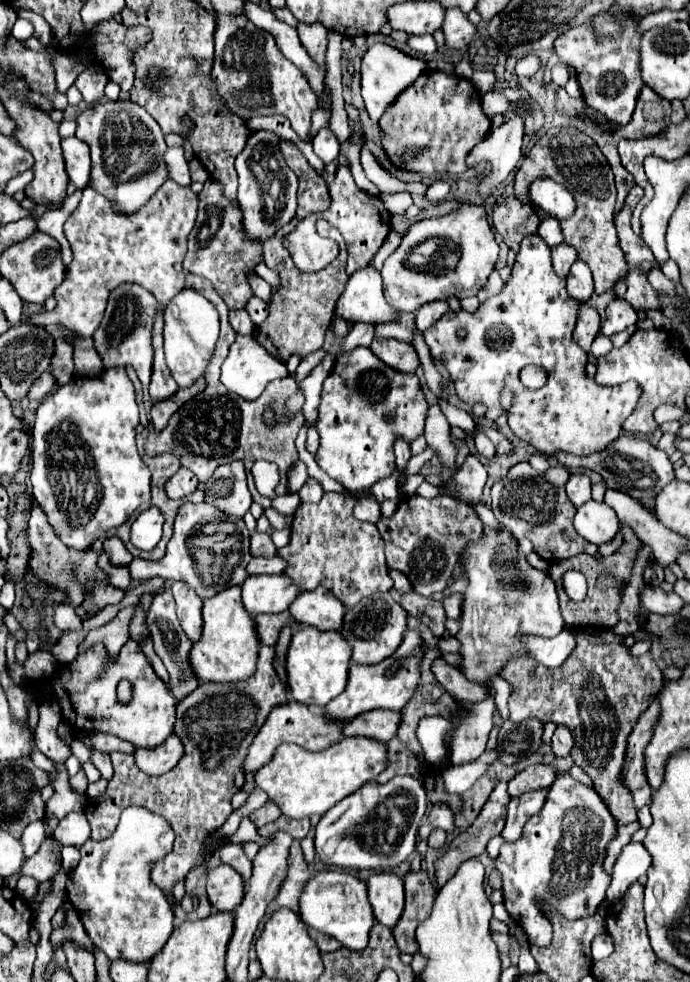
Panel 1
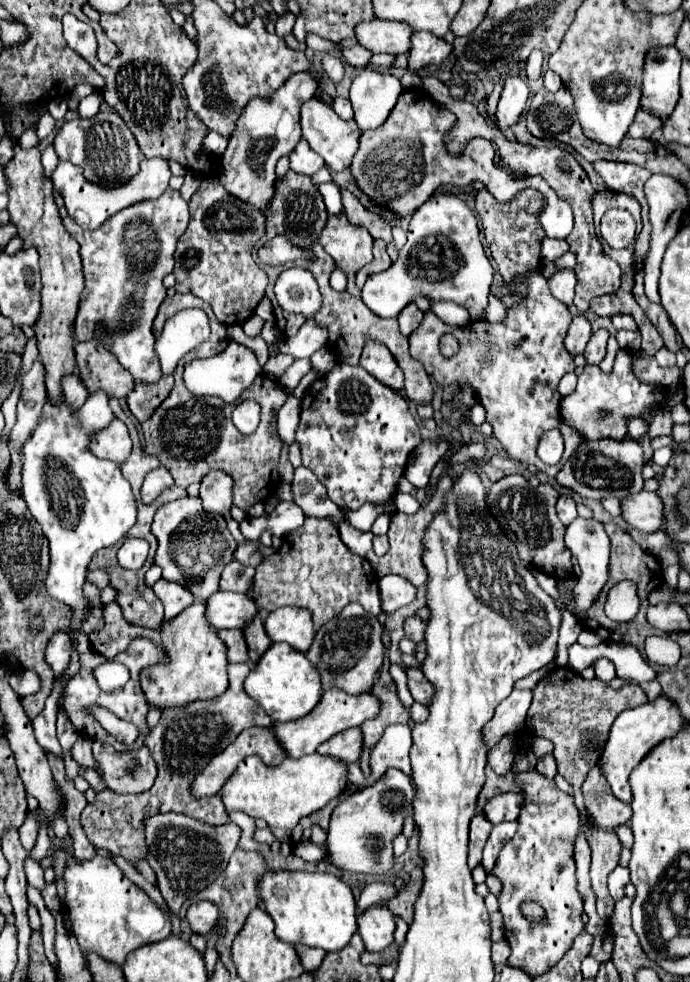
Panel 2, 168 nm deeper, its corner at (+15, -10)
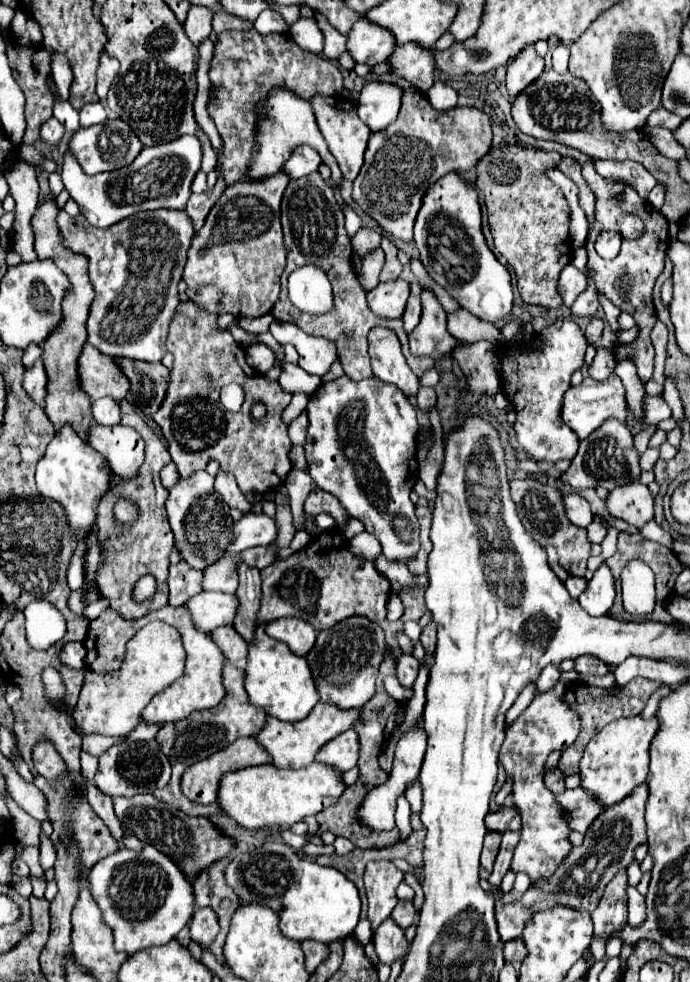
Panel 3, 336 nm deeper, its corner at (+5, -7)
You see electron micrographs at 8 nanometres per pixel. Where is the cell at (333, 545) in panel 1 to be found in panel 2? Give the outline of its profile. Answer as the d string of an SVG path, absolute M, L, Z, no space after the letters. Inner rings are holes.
M307 518L301 528L287 534L281 548L263 558L263 562L257 566L253 588L259 612L273 612L281 606L307 608L317 628L341 614L351 598L367 612L373 612L375 616L381 614L377 574L365 558L353 554L341 542L337 526L331 520Z

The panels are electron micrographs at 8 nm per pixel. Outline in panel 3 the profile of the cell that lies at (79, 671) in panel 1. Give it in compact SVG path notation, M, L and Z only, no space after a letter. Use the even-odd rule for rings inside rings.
M161 621L149 623L127 643L127 653L121 669L111 673L97 673L93 669L85 671L83 687L71 717L79 727L85 729L85 733L109 735L127 741L129 733L143 721L141 713L151 697L167 687L171 681L175 681L183 673L183 667L185 649L179 631Z

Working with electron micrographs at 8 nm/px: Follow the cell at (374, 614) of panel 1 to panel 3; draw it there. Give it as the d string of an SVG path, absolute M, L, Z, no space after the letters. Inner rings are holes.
M349 617L331 629L317 635L315 647L309 651L307 661L315 677L323 703L339 705L341 709L363 707L375 695L375 679L385 655L385 633L367 617Z

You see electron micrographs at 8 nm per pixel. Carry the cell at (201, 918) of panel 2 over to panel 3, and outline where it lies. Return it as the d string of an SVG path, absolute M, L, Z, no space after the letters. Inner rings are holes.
M203 907L203 909L197 909L193 913L189 929L191 929L191 939L197 941L199 945L207 947L207 945L211 945L211 941L219 933L219 919L217 919L213 909Z

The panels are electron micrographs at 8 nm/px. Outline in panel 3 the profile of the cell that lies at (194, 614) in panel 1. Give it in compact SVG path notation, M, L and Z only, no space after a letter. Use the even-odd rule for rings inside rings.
M185 561L169 567L169 605L185 605L191 597L203 591L203 573L191 569Z

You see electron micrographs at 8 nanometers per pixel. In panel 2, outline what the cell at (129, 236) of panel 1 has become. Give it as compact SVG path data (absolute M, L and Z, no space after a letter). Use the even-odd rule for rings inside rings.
M167 188L167 192L157 200L145 200L135 206L129 206L113 216L113 220L105 220L105 224L97 230L83 230L79 224L75 224L73 218L63 218L65 230L79 242L81 246L81 260L85 270L85 290L79 304L79 314L75 320L75 336L77 342L93 340L95 328L103 326L103 344L117 356L117 360L133 374L139 382L157 382L161 378L161 366L157 364L155 354L155 336L151 332L153 320L157 316L157 310L161 302L167 296L167 288L163 286L163 278L173 272L175 264L175 246L181 234L185 232L189 222L189 210L187 202L181 198L179 190Z

